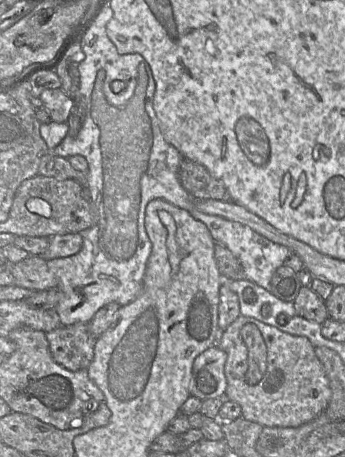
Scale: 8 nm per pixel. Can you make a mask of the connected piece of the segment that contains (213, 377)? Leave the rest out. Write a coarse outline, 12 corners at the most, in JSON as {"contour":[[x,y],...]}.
{"contour":[[213,345],[192,367],[190,395],[224,398],[226,352]]}

